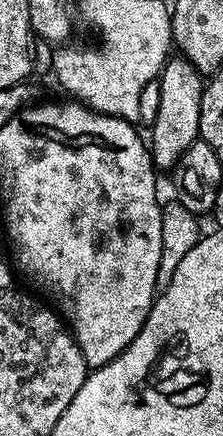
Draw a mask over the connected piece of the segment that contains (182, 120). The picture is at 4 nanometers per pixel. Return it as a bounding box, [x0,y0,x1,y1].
[150,56,205,171]

